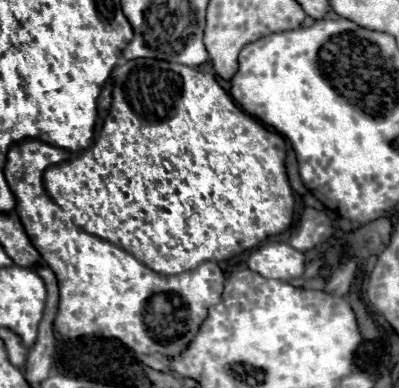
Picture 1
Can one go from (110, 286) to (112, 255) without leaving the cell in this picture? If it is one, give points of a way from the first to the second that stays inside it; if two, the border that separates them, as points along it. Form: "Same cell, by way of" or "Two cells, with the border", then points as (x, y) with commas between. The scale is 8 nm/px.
Same cell, by way of (106, 271)

